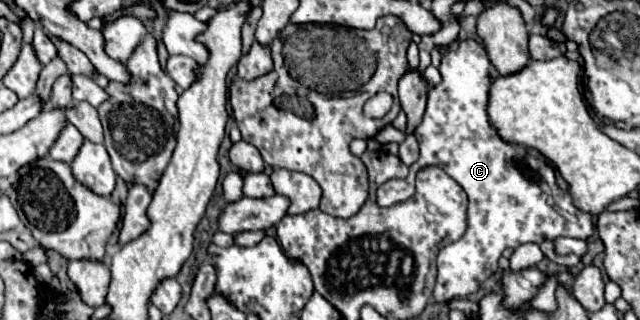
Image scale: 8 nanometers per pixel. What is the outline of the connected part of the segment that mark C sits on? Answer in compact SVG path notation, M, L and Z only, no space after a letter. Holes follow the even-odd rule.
M473 39L461 41L455 51L443 57L439 73L443 81L435 89L429 89L427 111L413 133L419 141L421 155L417 163L411 165L409 177L415 177L415 171L425 165L437 165L445 169L445 173L453 177L469 197L465 235L443 247L437 255L439 273L433 299L437 303L445 303L455 297L475 293L479 283L499 269L497 261L505 247L515 249L523 243L541 245L545 239L553 241L557 237L587 239L593 235L593 217L571 203L569 191L557 187L555 171L551 171L547 163L539 163L529 157L525 147L505 143L489 125L485 107L493 79L489 75L489 57L485 47ZM545 183L549 185L555 203L575 215L575 221L563 219L547 205L547 197L541 187Z

